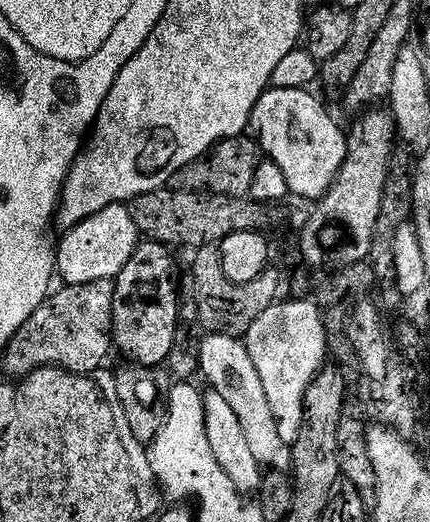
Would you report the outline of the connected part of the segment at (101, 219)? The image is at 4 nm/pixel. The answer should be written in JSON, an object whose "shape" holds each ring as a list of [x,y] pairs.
{"shape":[[[112,205],[99,215],[91,215],[91,219],[83,219],[74,229],[68,230],[65,237],[56,242],[56,272],[65,285],[82,285],[95,283],[99,279],[113,281],[127,267],[133,252],[139,244],[139,234],[135,227],[135,219],[131,219],[125,205]]]}

